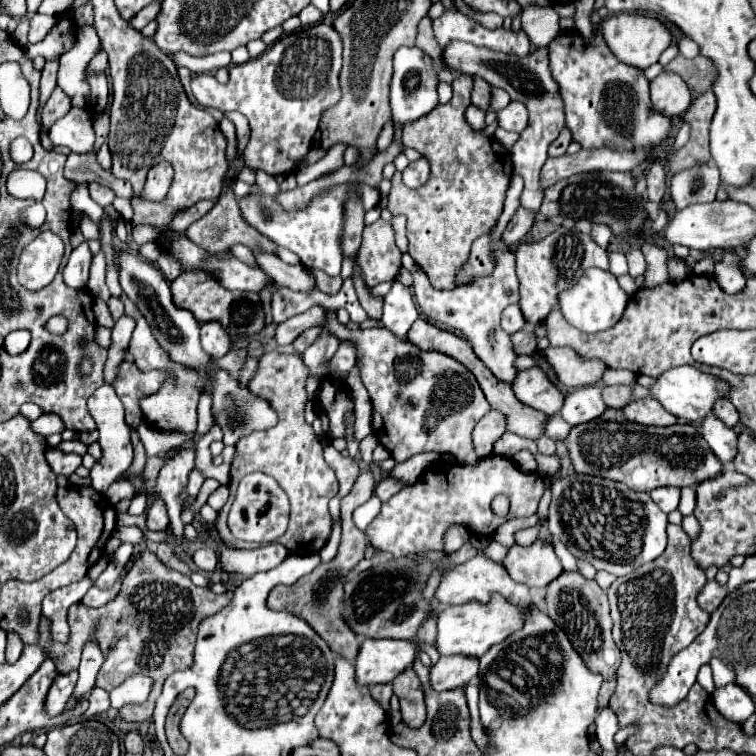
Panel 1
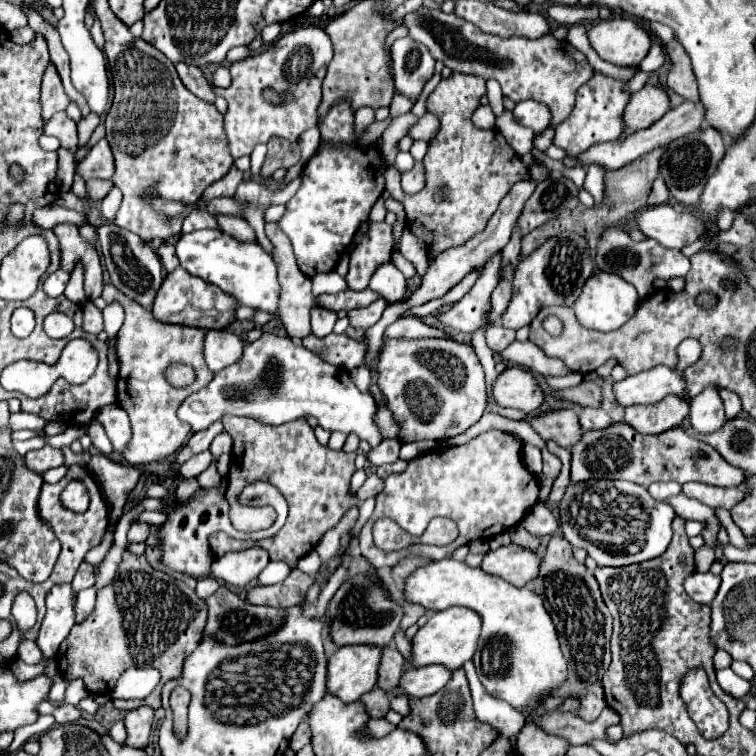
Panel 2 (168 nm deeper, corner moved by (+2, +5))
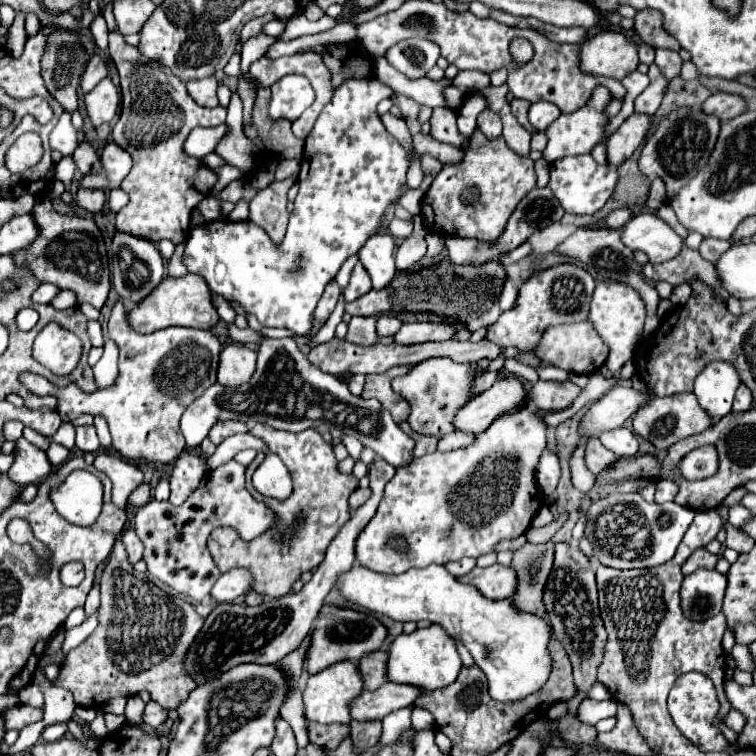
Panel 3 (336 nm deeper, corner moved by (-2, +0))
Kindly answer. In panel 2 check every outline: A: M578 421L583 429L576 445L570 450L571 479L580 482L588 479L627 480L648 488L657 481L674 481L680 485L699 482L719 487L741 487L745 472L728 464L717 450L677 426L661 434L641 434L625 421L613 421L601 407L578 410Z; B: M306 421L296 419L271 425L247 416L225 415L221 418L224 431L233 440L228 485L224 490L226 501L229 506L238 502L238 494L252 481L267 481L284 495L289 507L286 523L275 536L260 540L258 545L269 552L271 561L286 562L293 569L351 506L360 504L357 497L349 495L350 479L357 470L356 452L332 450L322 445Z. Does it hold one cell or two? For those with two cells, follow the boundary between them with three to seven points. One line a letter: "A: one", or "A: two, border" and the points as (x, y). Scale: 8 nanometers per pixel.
A: two, border (612, 420), (606, 427), (583, 431)
B: one

